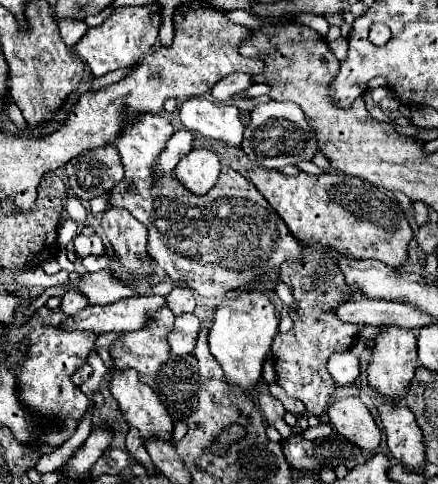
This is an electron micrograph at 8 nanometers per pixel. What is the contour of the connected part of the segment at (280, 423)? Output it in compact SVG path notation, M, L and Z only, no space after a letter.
M261 379L261 383L259 383L257 401L259 401L259 407L261 407L263 415L265 415L265 419L269 421L269 425L273 425L273 427L281 433L281 437L287 439L287 437L293 433L293 429L283 421L285 409L283 409L283 405L281 405L281 401L277 401L277 399L269 393L269 385L267 385L263 379Z

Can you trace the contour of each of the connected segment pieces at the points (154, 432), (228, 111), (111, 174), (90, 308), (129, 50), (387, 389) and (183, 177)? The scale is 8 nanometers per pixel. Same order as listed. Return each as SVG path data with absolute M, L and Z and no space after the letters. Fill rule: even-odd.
M113 369L113 373L109 375L109 379L111 379L111 395L117 399L119 409L123 413L125 421L129 425L137 427L143 439L155 437L155 439L171 441L171 437L173 437L173 419L167 413L165 405L159 401L159 397L151 391L151 387L141 385L139 377L133 371L115 371Z
M203 97L183 101L179 119L185 129L223 141L227 145L239 145L243 139L243 125L239 121L239 109L233 105L211 103Z
M111 143L77 155L65 167L73 193L83 201L109 193L123 179L123 163Z
M159 295L151 297L127 297L111 305L87 305L79 313L61 321L65 331L95 331L97 335L109 331L135 331L143 327L147 315L165 305Z
M157 3L141 7L119 7L103 25L89 29L73 49L91 67L93 77L101 77L109 71L133 67L135 63L139 63L139 59L147 55L155 45L159 25L161 25L161 7Z
M381 327L381 335L373 339L373 359L367 369L369 389L387 401L401 401L409 391L409 383L419 367L417 361L417 335L411 329Z
M193 149L175 167L177 181L193 195L207 195L221 173L219 157L209 149Z

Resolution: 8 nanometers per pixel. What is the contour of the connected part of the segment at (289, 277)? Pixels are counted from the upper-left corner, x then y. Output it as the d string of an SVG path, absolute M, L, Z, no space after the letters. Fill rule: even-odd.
M253 169L249 181L285 221L291 235L303 245L299 261L286 262L280 267L281 281L291 287L297 307L289 313L293 329L275 335L271 353L277 383L289 397L303 401L309 415L319 417L331 405L335 393L335 381L327 371L327 361L331 353L351 349L361 333L361 325L343 323L335 317L335 307L347 303L357 289L347 285L341 271L335 271L337 261L331 259L331 255L325 255L325 251L335 249L349 259L377 259L399 269L407 261L407 247L415 233L397 199L363 179L339 173L299 173L289 177L279 171Z

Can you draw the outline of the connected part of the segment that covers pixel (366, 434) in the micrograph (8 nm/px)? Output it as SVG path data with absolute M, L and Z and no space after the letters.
M347 397L341 401L335 401L327 415L331 419L331 425L355 447L367 453L375 453L381 441L381 431L373 421L373 415L363 405L359 397Z

